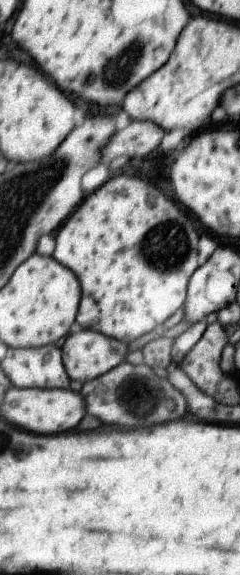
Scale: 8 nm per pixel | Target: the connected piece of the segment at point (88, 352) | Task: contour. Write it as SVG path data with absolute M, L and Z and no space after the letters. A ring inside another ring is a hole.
M77 328L61 345L65 370L80 385L120 364L125 358L125 344L100 331Z

